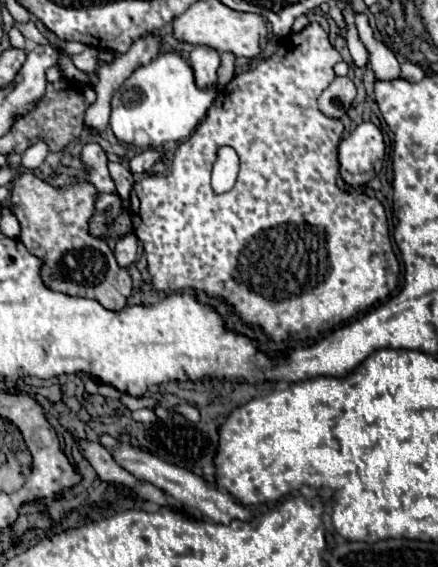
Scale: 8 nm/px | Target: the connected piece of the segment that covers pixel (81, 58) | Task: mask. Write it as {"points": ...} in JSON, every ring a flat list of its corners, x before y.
{"points":[[86,47,88,49,84,49,82,53,76,54,74,58,74,65,80,69,80,71,86,71,86,73,92,73,94,69,96,69,96,61,98,61,98,57,96,57,96,49,92,49,92,47]]}

